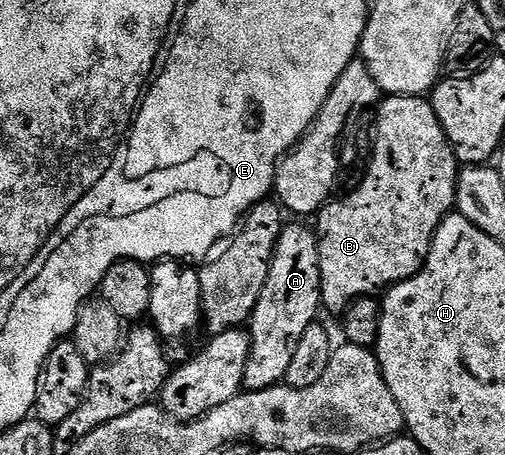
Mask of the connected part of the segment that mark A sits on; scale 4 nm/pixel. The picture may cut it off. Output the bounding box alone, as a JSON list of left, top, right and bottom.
[243,221,323,391]

